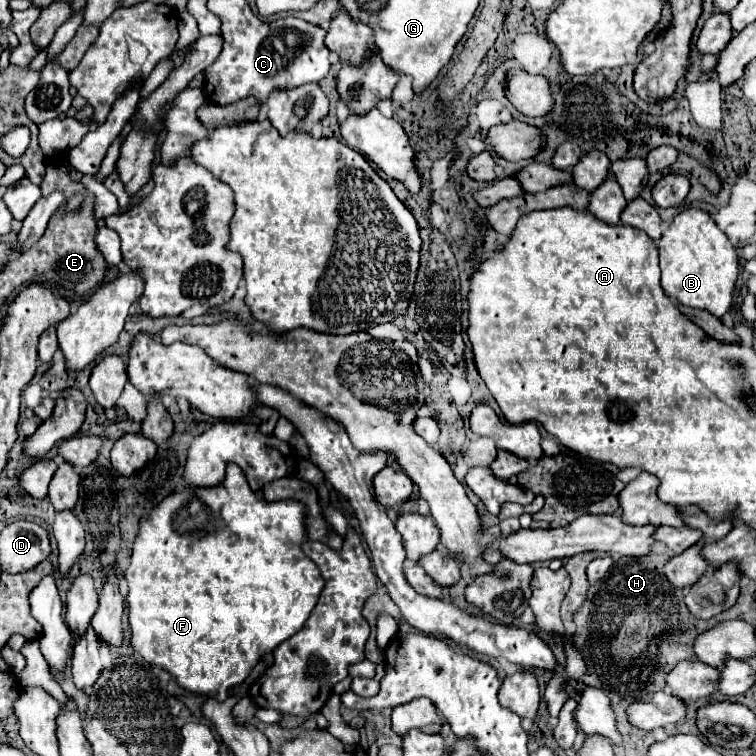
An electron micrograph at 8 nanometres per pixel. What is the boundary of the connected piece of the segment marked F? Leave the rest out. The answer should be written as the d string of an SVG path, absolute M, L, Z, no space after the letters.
M229 462L225 470L225 482L221 486L211 488L185 486L177 494L169 494L169 498L163 498L153 508L153 514L149 514L145 522L141 522L137 538L133 542L131 564L125 572L125 580L129 584L127 602L129 602L129 628L133 648L147 662L161 666L169 674L175 674L175 680L181 688L209 698L225 700L235 684L245 682L245 678L251 674L251 670L255 668L255 664L261 660L263 654L271 652L277 644L281 644L283 640L287 640L289 636L293 636L303 628L311 610L317 604L317 598L325 582L317 570L317 564L313 564L313 560L303 554L301 550L303 540L305 540L305 506L301 506L301 502L265 502L263 498L257 498L257 494L247 486L245 474L241 474L241 468L233 466L233 462Z

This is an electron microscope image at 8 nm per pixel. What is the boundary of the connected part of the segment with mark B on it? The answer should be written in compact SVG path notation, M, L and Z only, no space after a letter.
M685 208L673 218L659 242L659 266L661 288L677 304L707 310L717 318L729 312L735 278L739 274L739 256L707 212Z

